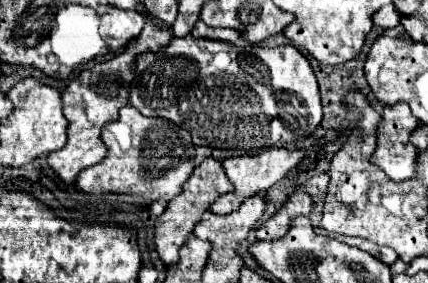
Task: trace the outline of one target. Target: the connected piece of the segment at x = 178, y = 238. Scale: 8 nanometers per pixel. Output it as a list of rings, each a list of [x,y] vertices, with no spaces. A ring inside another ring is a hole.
[[[205,159],[195,169],[191,179],[185,183],[183,191],[177,197],[173,197],[167,203],[165,211],[155,219],[153,243],[155,243],[155,251],[159,253],[165,267],[171,267],[171,265],[175,265],[179,261],[179,249],[187,241],[187,237],[193,231],[195,223],[201,219],[201,215],[211,207],[211,203],[217,197],[221,197],[221,195],[225,195],[229,191],[233,191],[233,185],[229,183],[229,179],[227,179],[227,175],[225,175],[225,171],[221,167],[221,159]]]

